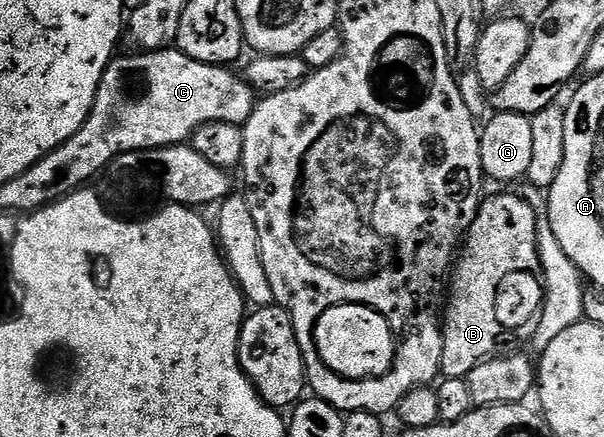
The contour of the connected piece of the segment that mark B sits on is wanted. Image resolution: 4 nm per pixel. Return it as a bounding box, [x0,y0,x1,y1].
[441,192,543,378]

